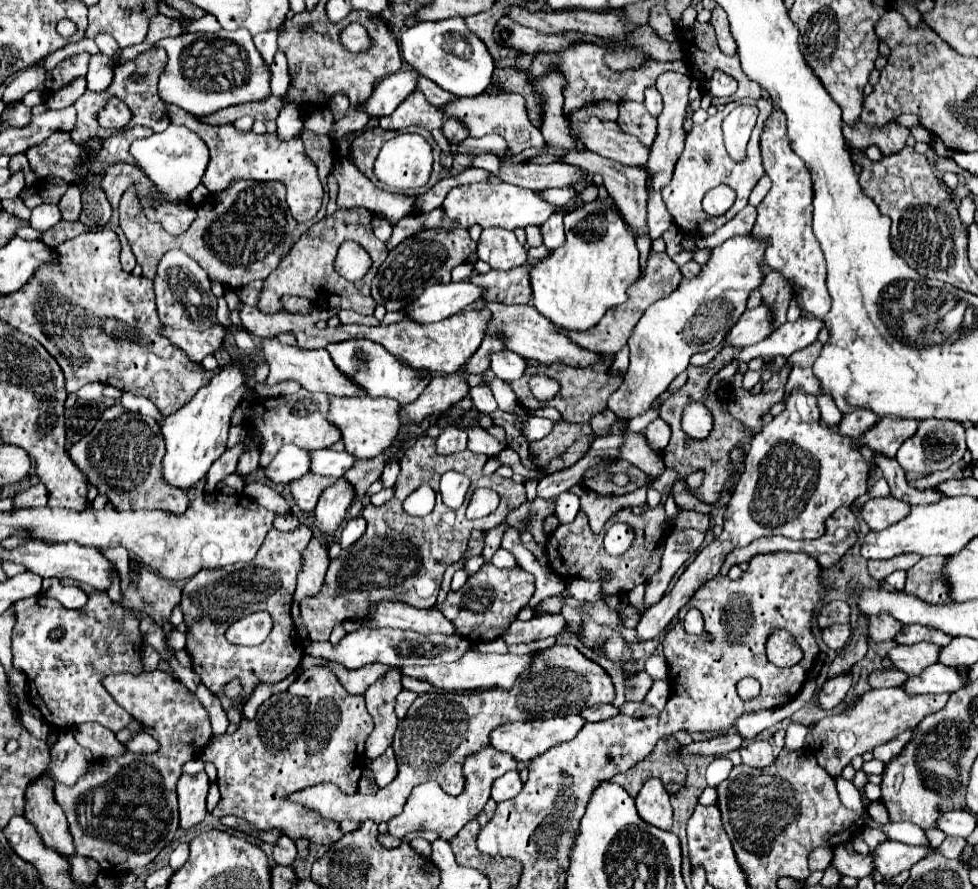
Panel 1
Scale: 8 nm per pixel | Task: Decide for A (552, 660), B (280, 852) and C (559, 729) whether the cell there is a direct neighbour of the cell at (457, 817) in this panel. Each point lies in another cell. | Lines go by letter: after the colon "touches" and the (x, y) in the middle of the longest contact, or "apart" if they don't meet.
A: touches (440, 785)
B: apart
C: touches (504, 751)

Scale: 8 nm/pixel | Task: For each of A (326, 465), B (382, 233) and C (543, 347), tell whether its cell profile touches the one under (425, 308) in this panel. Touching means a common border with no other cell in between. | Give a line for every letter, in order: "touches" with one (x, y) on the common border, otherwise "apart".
A: apart
B: apart
C: touches (475, 303)

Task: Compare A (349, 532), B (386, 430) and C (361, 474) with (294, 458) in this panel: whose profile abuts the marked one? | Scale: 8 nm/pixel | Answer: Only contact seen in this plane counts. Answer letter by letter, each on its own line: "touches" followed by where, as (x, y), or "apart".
A: apart
B: apart
C: apart

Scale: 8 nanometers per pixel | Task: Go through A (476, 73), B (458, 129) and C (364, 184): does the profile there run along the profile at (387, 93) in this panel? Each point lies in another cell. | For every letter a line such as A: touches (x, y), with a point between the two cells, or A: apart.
A: touches (416, 70)
B: apart
C: apart

